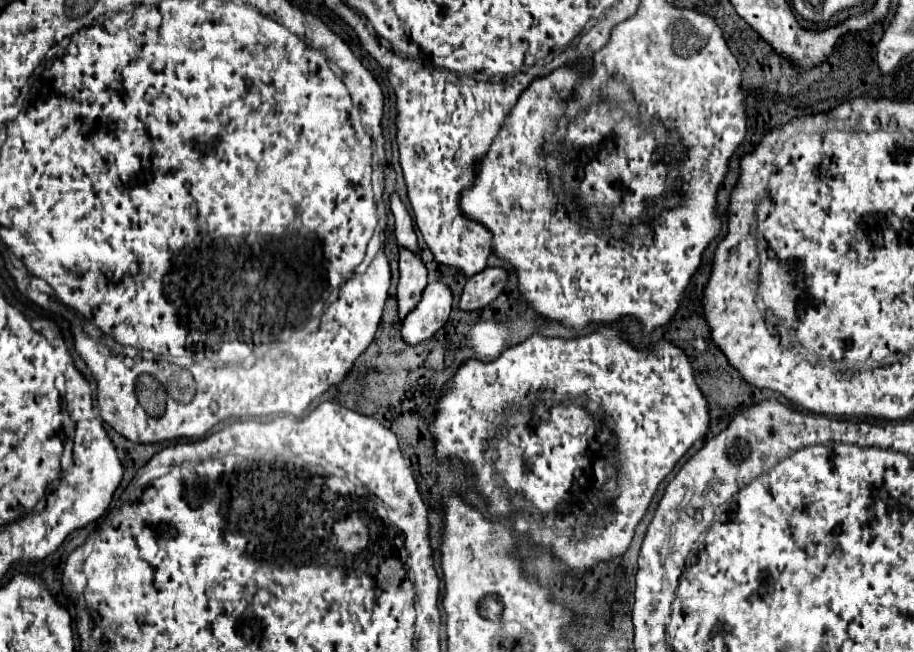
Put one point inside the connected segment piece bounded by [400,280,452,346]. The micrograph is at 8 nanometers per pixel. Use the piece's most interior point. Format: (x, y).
(431, 314)

